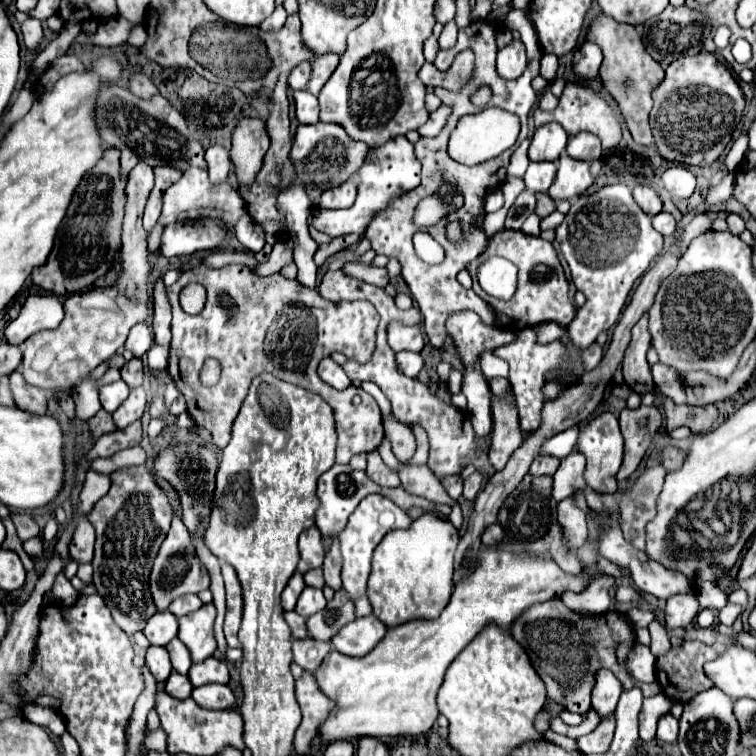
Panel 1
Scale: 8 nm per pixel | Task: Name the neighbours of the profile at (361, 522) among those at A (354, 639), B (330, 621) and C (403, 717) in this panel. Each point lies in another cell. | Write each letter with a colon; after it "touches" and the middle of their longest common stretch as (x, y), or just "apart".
A: touches (363, 615)
B: touches (351, 598)
C: apart

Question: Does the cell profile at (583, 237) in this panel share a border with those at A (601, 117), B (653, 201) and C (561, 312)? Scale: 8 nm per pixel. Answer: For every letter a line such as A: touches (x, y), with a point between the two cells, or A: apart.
A: apart
B: touches (638, 204)
C: touches (572, 320)

